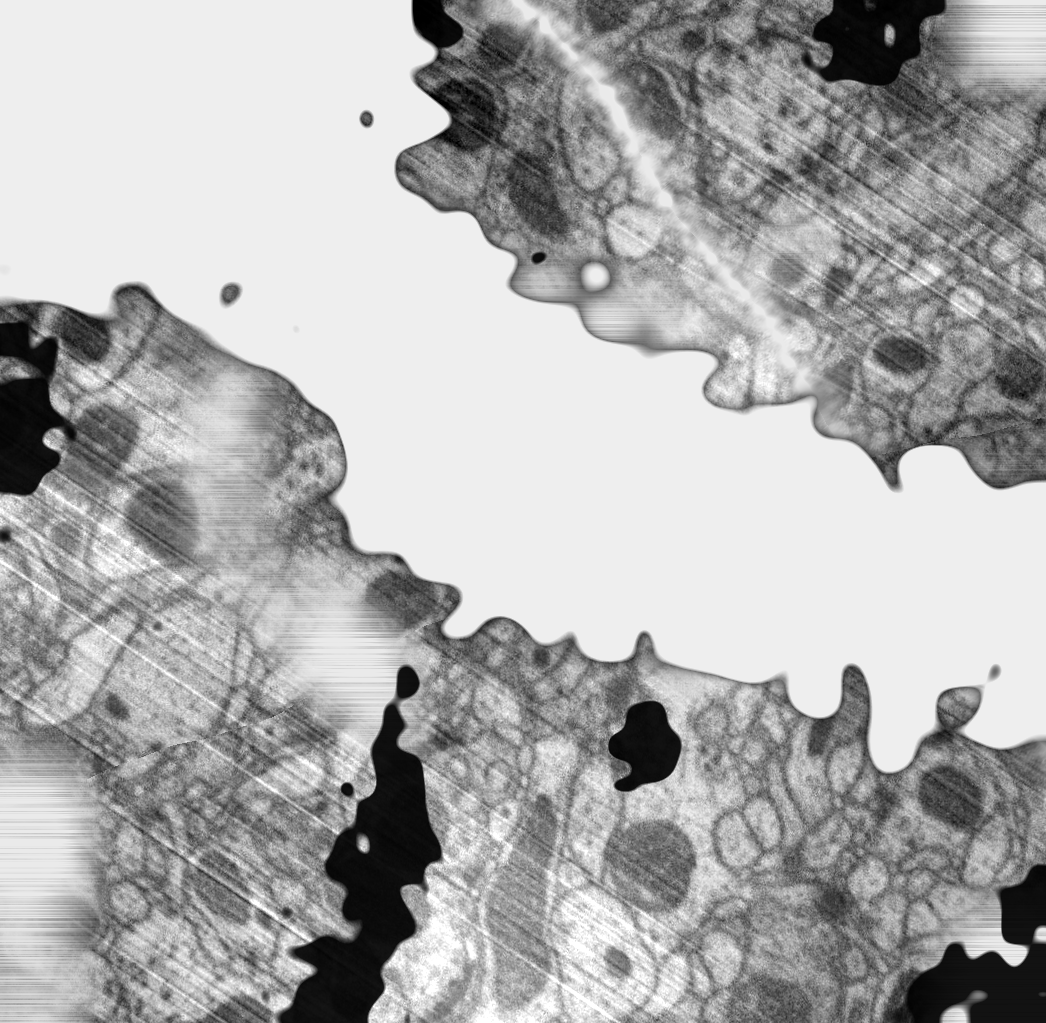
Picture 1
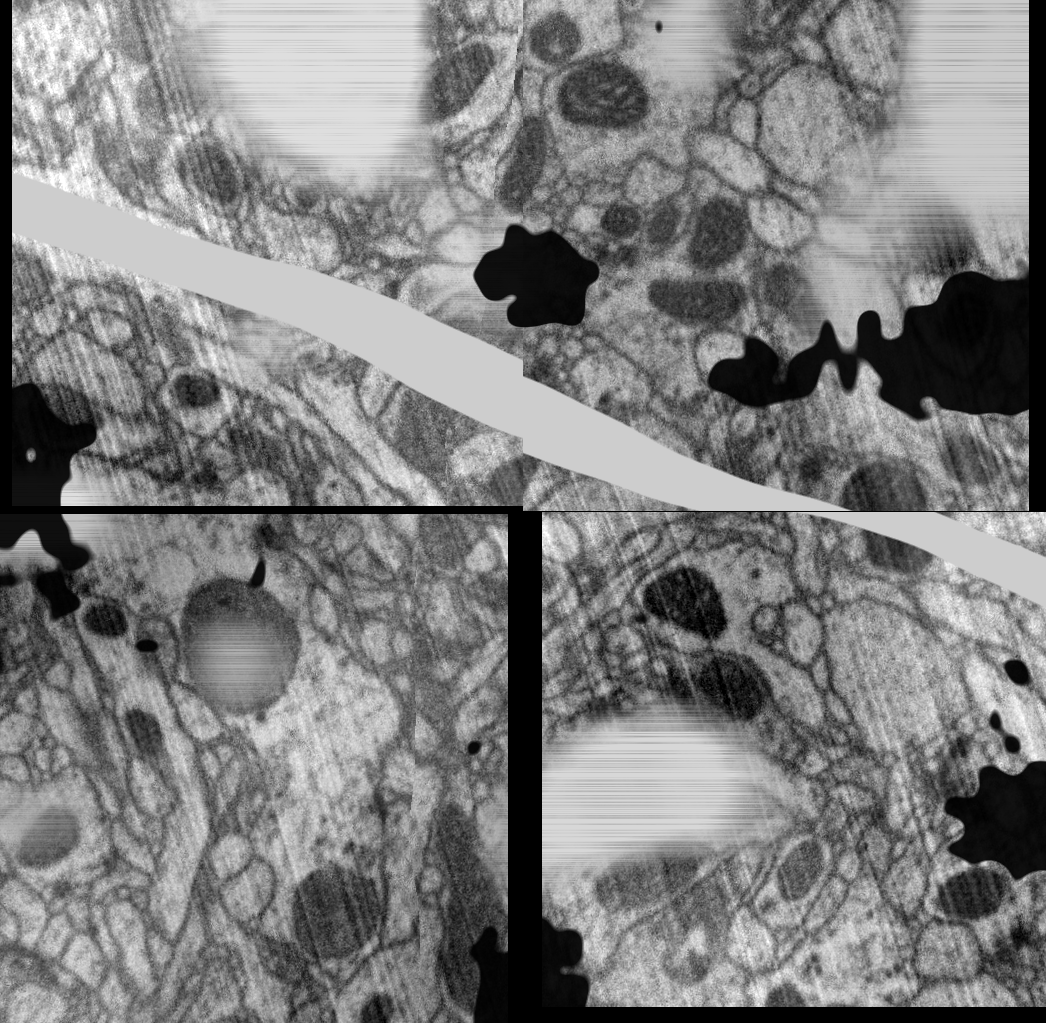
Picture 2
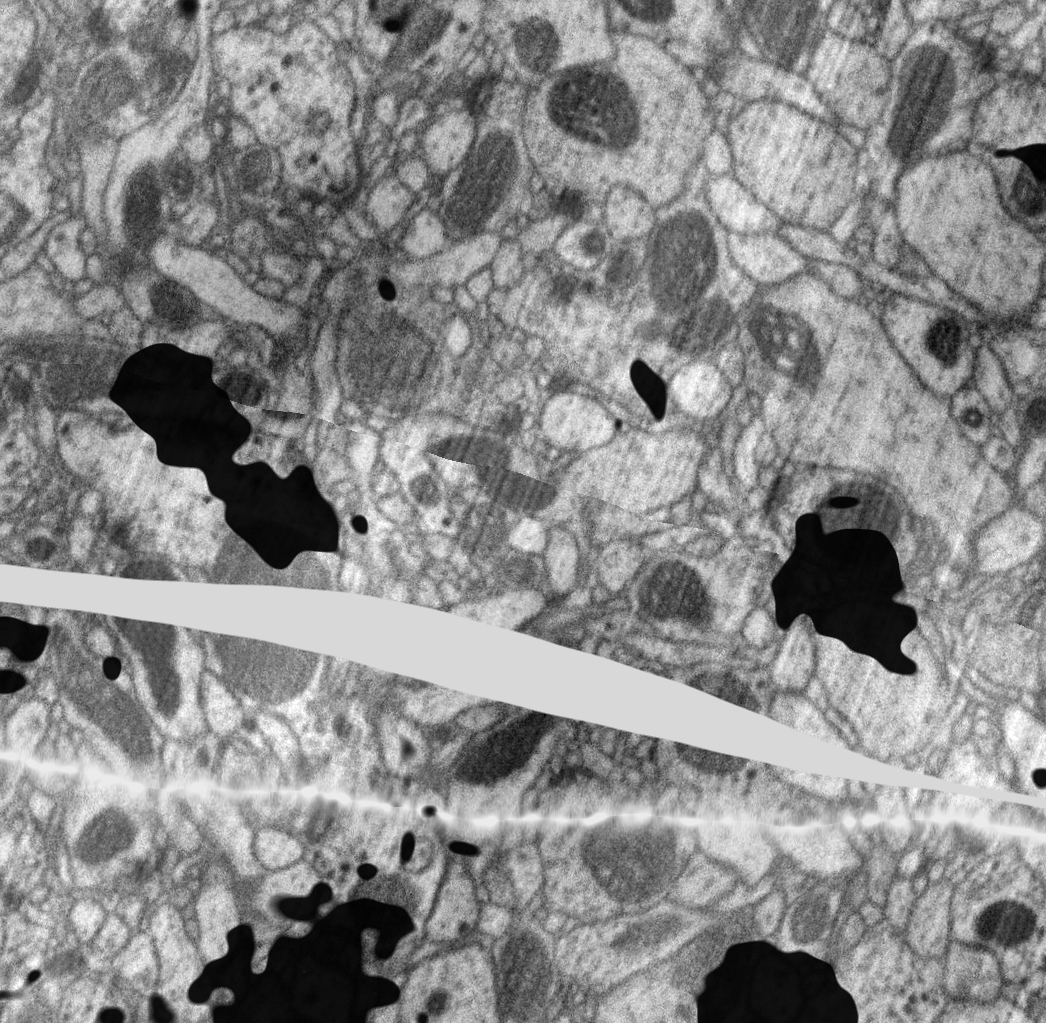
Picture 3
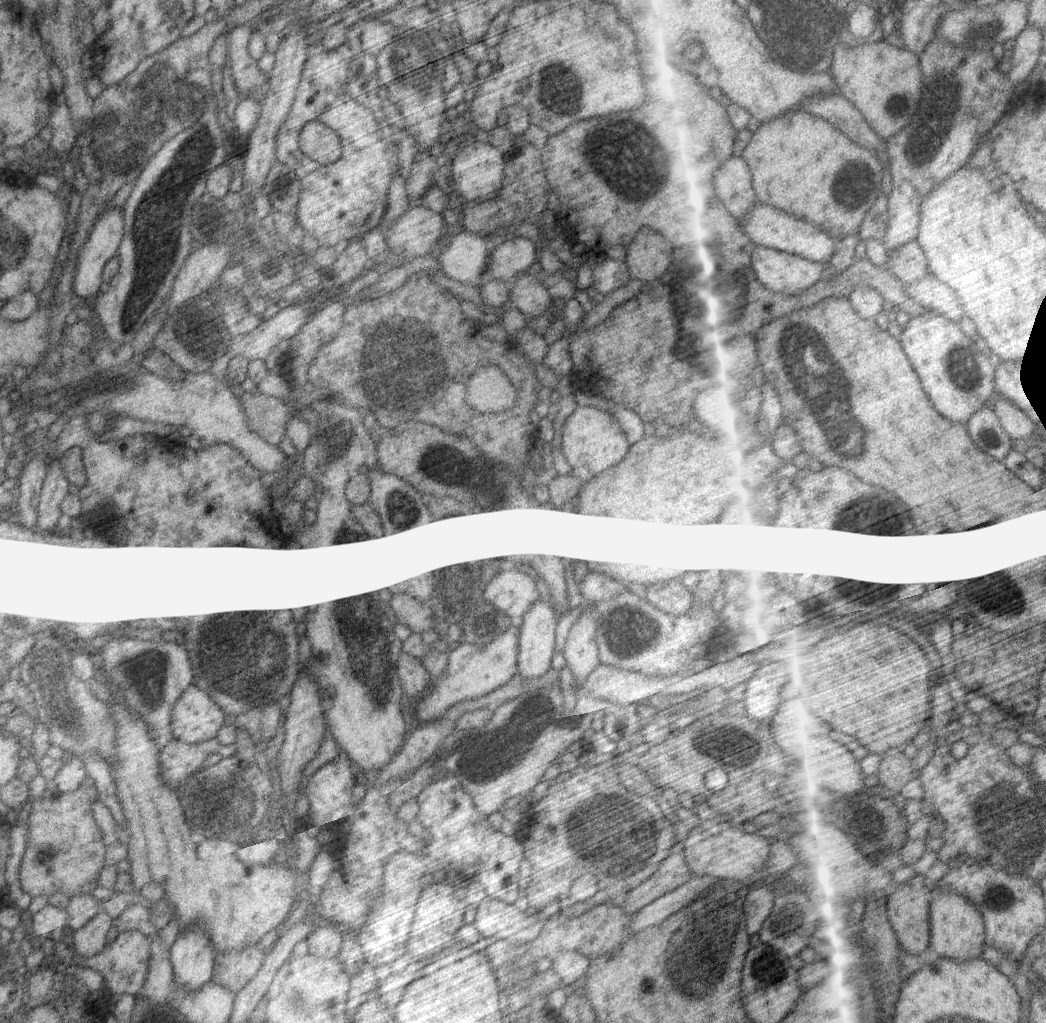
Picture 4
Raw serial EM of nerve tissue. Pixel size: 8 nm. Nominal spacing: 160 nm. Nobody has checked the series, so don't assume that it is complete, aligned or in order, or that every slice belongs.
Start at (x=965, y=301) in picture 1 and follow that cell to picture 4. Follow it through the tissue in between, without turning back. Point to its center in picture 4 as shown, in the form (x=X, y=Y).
(x=102, y=246)

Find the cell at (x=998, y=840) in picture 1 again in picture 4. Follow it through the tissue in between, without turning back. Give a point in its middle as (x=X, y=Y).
(x=49, y=922)

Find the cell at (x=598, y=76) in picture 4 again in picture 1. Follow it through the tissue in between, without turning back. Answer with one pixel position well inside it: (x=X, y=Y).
(x=481, y=22)

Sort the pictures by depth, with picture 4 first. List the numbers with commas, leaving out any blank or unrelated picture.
4, 3, 2, 1

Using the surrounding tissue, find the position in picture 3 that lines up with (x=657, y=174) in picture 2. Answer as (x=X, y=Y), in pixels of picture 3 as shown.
(x=633, y=189)

